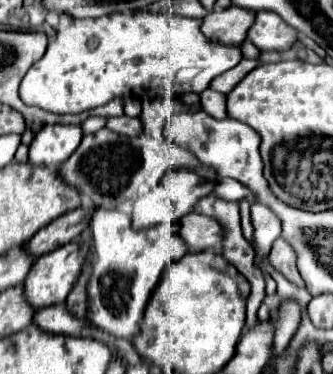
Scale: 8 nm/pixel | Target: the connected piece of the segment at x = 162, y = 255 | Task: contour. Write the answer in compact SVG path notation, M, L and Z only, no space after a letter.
M94 208L90 230L96 242L96 262L88 284L88 318L100 330L116 338L132 338L146 306L146 288L162 278L170 260L182 258L188 250L178 236L178 224L160 224L154 228L134 230L130 216L120 210Z

